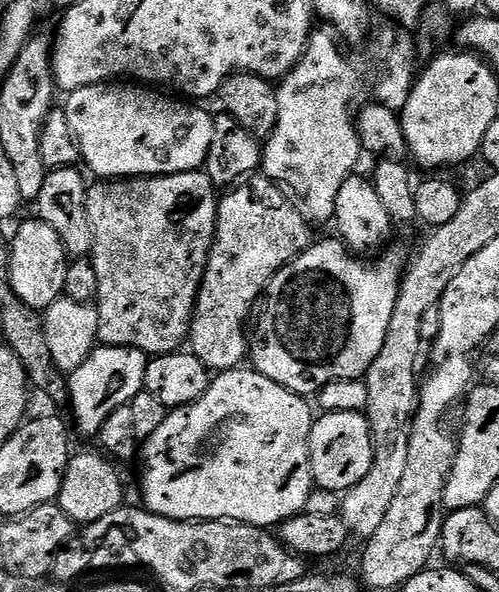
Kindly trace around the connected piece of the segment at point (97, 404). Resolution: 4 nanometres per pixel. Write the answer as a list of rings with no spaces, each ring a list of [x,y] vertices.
[[[100,345],[93,349],[86,363],[68,377],[68,405],[72,409],[75,432],[77,429],[84,437],[99,438],[102,423],[106,423],[109,415],[118,411],[118,407],[129,405],[134,395],[145,392],[144,380],[149,360],[149,354],[134,347]]]

